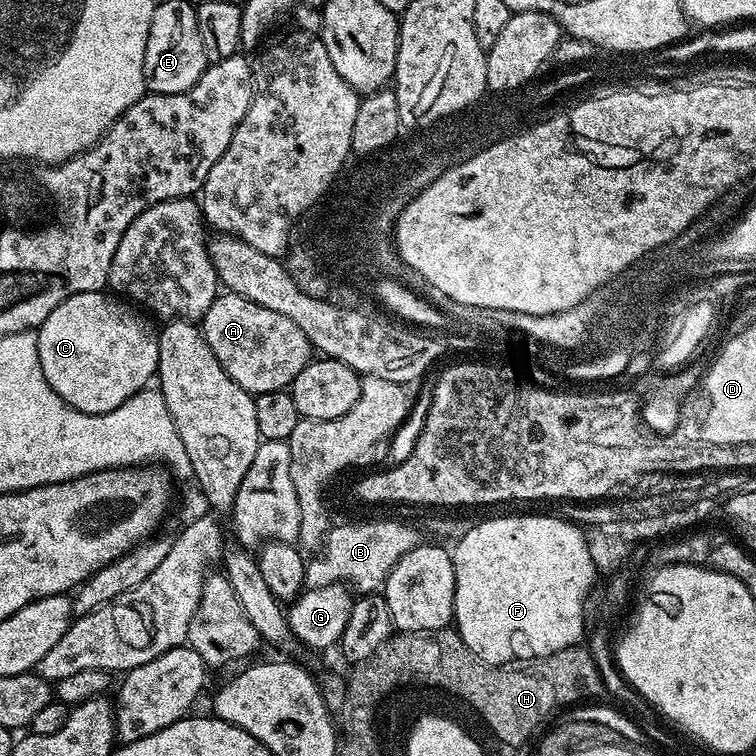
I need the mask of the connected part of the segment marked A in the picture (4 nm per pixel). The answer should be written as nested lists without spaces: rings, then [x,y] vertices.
[[[225,291],[217,295],[216,300],[206,310],[202,319],[204,340],[214,352],[214,358],[242,386],[242,390],[253,394],[261,392],[283,392],[292,383],[292,379],[301,372],[313,359],[314,349],[306,334],[302,332],[297,323],[290,322],[290,318],[278,314],[278,310],[266,310],[266,306],[258,306],[258,302],[250,302],[232,292]]]

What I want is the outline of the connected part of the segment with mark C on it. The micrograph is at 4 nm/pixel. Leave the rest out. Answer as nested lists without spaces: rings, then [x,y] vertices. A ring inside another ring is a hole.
[[[104,290],[98,292],[75,292],[74,295],[67,296],[40,324],[36,332],[36,345],[38,346],[38,362],[42,366],[42,374],[49,386],[58,394],[58,398],[62,398],[74,410],[82,410],[91,416],[118,410],[118,406],[122,406],[122,402],[129,400],[135,392],[143,392],[145,388],[149,387],[151,380],[148,379],[151,376],[153,379],[157,375],[156,367],[158,366],[158,342],[160,337],[157,329],[155,327],[152,329],[135,311],[140,313],[135,307],[125,303],[123,299],[117,298]]]

